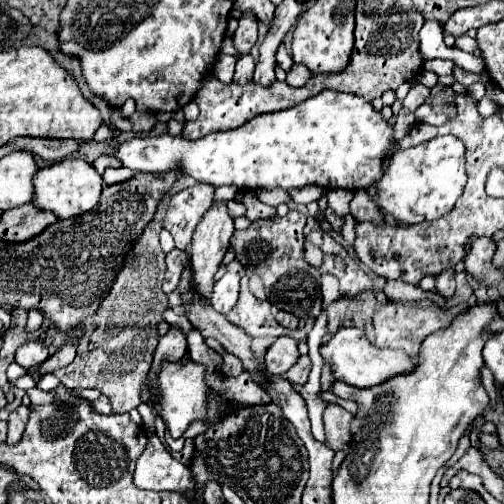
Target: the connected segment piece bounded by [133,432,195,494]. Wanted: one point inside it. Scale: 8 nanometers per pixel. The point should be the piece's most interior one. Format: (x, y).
(156, 468)

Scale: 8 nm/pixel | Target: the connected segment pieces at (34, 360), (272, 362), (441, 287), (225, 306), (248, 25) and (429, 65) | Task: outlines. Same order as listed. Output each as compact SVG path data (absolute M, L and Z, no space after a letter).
M31 340L25 342L17 352L15 352L15 360L17 364L28 369L31 366L41 364L45 360L45 356L49 356L47 346L39 340Z
M279 336L265 352L265 370L271 374L285 374L297 358L297 340L293 336Z
M449 266L449 272L441 272L441 276L437 276L437 292L445 298L453 296L455 292L455 270L453 266Z
M227 272L223 278L219 278L215 282L215 290L213 290L213 296L211 296L211 304L213 304L213 308L217 312L227 314L235 306L237 296L239 296L239 276Z
M245 12L239 18L239 28L233 34L233 44L239 54L247 54L257 40L257 18L253 12Z
M429 60L423 67L424 70L435 72L437 76L449 76L453 74L453 68L455 68L453 60Z

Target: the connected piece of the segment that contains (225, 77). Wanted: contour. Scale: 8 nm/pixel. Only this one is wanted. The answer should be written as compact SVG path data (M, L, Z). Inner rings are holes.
M220 54L214 65L214 75L221 82L231 82L233 80L233 70L235 70L235 56Z

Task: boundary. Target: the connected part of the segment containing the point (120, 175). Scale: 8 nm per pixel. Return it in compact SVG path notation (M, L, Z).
M109 166L109 168L105 168L105 172L103 172L103 180L105 180L105 184L115 184L115 182L121 182L121 180L127 180L127 178L131 178L133 176L133 170L129 170L129 168L113 168L113 166Z

